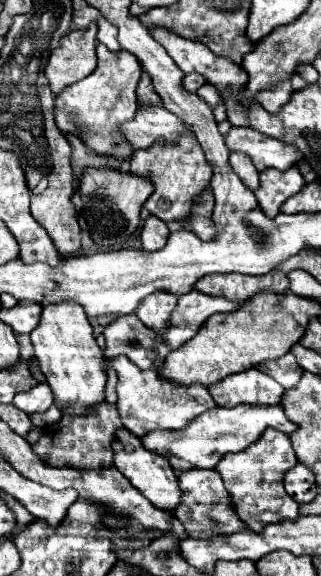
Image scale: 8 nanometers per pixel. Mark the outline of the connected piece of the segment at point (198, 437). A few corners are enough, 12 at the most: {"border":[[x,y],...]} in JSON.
{"border":[[280,405],[214,407],[140,441],[164,459],[214,469],[264,429],[292,433]]}

